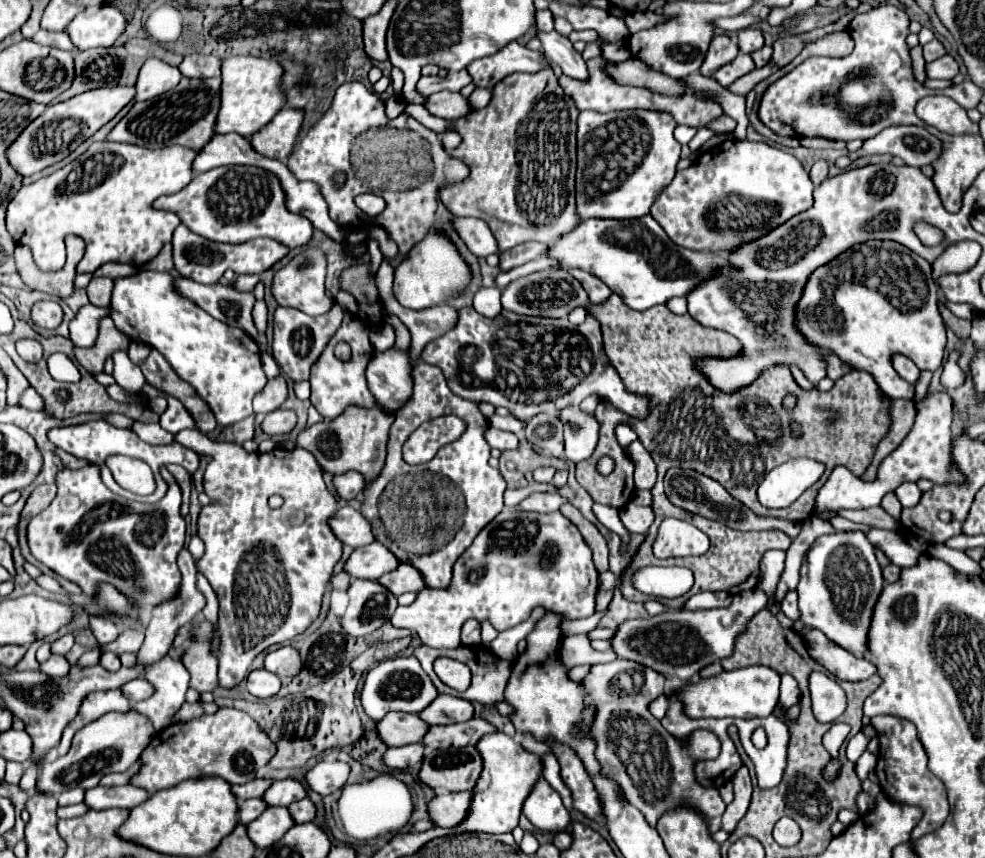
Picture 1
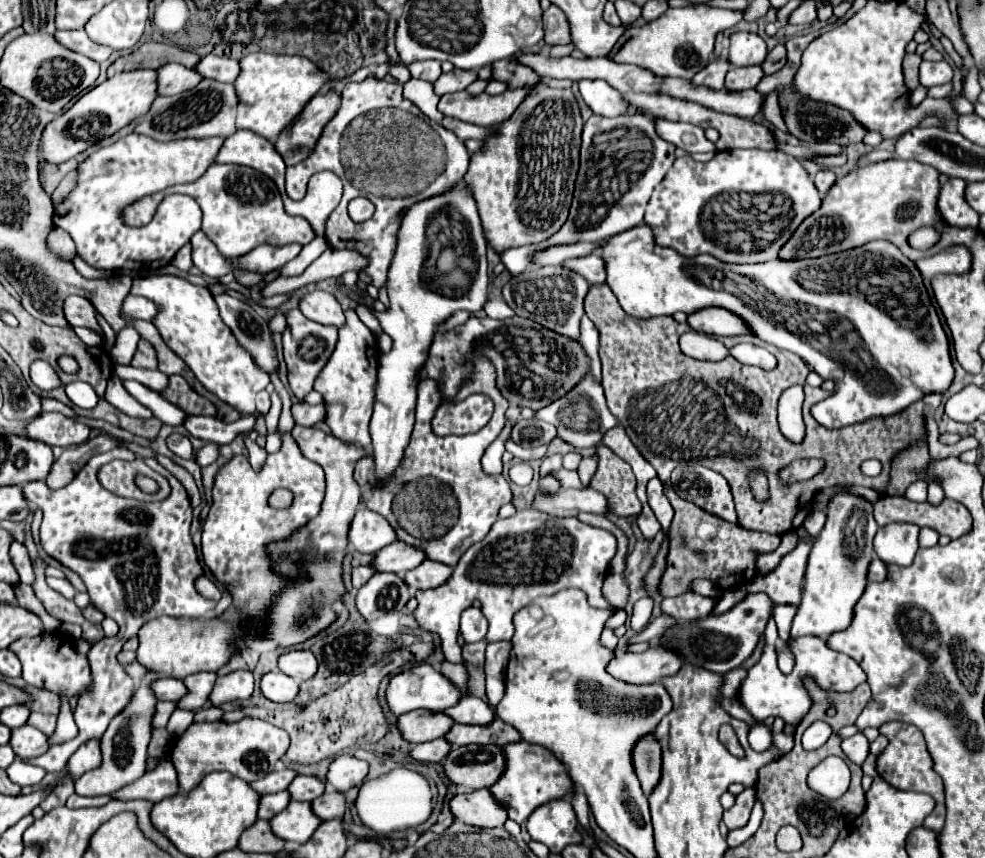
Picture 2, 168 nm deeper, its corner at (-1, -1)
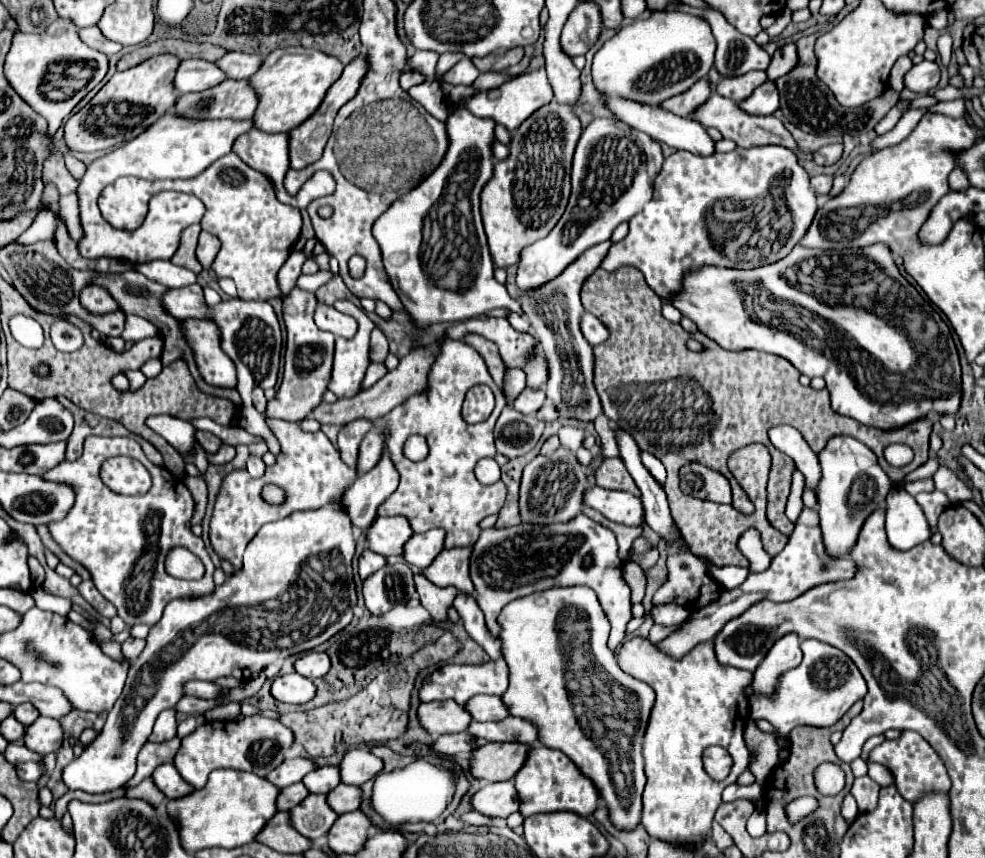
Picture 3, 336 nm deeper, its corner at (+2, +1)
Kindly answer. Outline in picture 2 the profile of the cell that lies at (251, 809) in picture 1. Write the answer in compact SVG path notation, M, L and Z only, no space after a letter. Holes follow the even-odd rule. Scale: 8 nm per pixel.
M279 791L273 795L263 795L259 805L259 819L273 819L273 815L281 813L291 801L289 791Z

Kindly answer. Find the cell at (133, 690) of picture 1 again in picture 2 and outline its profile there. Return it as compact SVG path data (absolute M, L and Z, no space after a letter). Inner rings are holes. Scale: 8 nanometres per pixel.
M159 679L153 683L153 691L161 701L179 701L183 695L187 695L185 683L177 679Z

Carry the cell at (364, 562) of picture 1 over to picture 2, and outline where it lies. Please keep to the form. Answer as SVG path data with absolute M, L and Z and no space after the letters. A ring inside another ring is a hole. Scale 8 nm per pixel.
M395 541L389 547L381 549L375 555L371 565L375 567L375 571L389 571L389 573L405 575L407 571L411 571L417 565L421 565L425 559L427 559L427 555L419 547Z

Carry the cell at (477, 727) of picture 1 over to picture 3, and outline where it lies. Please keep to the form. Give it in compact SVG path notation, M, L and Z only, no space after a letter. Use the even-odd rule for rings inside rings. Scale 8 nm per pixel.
M506 717L498 723L470 723L466 729L476 739L486 741L516 741L524 745L536 743L534 725L528 725L528 721L522 721L518 717Z

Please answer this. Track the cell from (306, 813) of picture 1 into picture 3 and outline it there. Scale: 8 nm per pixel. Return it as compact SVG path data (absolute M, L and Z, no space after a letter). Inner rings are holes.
M338 785L328 793L328 805L336 813L350 813L360 807L360 789L352 785Z

